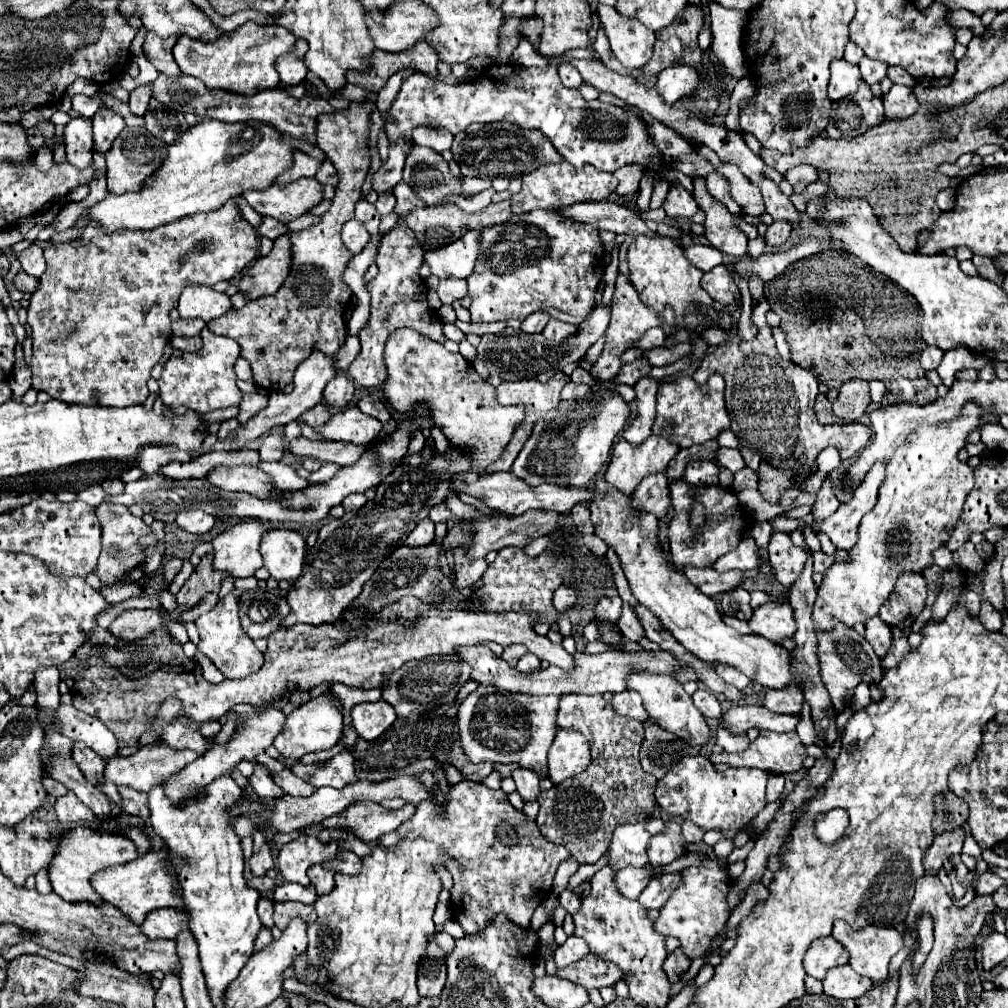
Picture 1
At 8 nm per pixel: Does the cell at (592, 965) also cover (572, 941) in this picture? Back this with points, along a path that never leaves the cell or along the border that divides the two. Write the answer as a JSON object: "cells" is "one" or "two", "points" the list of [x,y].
{"cells":"two","points":[[558,969],[563,969],[569,967],[571,964],[577,963],[581,958],[586,957],[586,955],[590,951]]}

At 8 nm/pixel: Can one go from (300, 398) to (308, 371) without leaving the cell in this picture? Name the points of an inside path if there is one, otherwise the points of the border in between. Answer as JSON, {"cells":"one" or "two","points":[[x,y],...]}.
{"cells":"one","points":[[306,395],[316,383]]}

